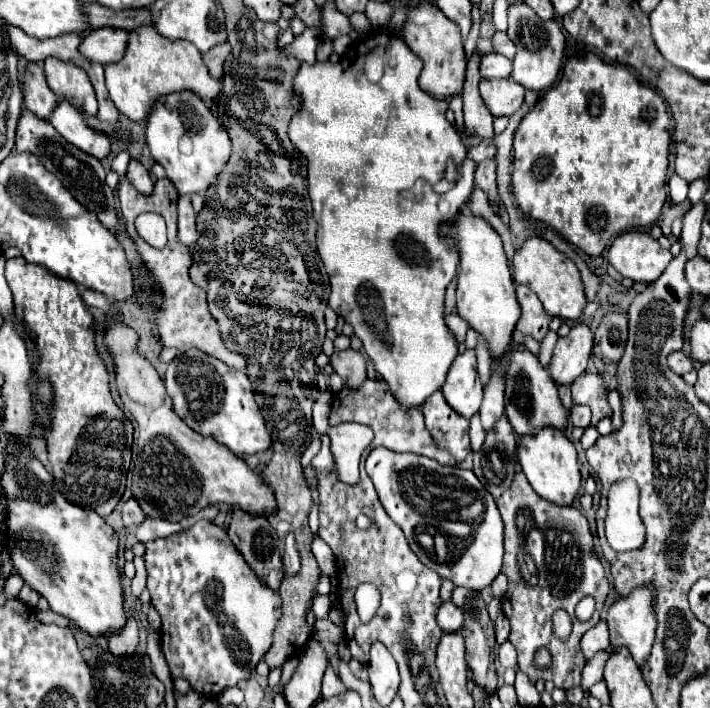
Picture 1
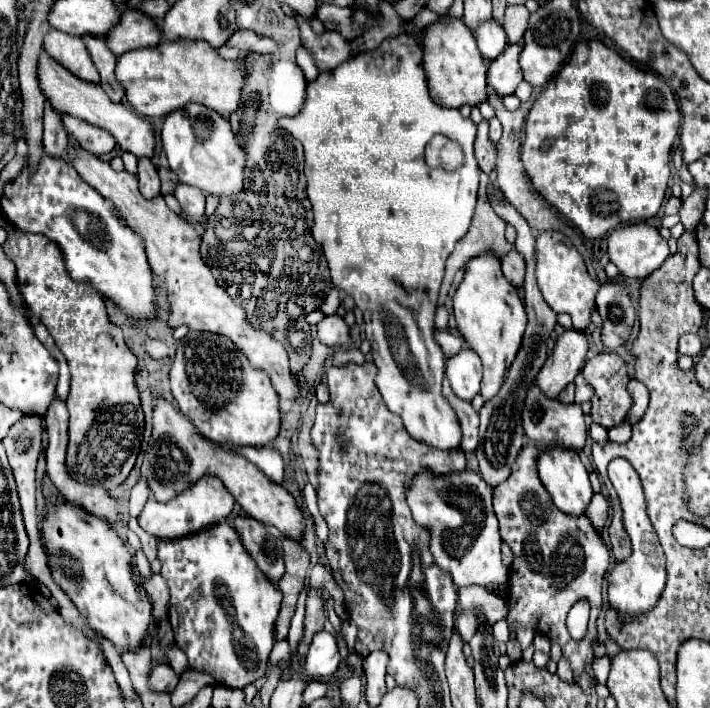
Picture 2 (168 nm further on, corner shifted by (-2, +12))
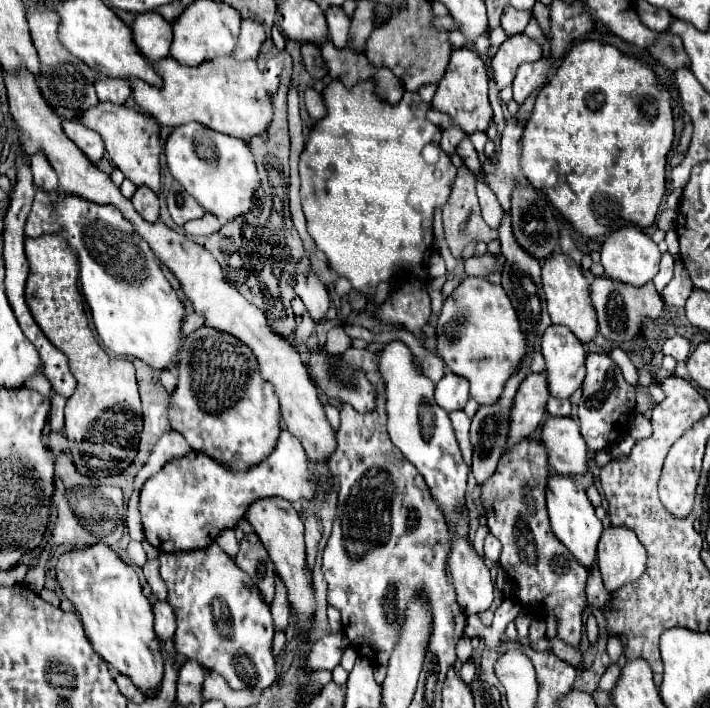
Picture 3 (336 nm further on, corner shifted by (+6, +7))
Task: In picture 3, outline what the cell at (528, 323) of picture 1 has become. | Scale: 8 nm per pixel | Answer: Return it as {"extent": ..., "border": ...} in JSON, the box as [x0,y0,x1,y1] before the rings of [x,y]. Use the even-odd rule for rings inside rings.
{"extent":[465,255,503,275],"border":[[[473,255],[473,257],[467,257],[465,259],[465,271],[467,271],[467,275],[489,275],[489,273],[493,273],[493,271],[497,271],[497,273],[501,273],[503,271],[503,257],[499,257],[499,259],[495,259],[495,257],[491,257],[491,255]]]}

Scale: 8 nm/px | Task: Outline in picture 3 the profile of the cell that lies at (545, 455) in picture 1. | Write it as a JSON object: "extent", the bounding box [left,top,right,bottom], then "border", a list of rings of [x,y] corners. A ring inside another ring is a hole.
{"extent":[547,473,603,571],"border":[[[553,473],[549,487],[547,487],[547,511],[551,517],[551,527],[553,527],[555,537],[571,551],[571,555],[579,561],[579,565],[591,571],[595,565],[597,543],[603,531],[603,525],[597,519],[595,509],[589,503],[587,493],[581,487],[581,483],[577,483],[575,477],[559,477],[557,473]]]}

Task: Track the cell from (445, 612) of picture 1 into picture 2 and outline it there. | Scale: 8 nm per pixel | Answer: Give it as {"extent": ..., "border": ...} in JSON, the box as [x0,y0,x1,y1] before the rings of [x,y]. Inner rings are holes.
{"extent":[455,610,477,642],"border":[[[469,610],[457,612],[455,614],[455,628],[459,630],[461,638],[467,642],[473,636],[473,632],[477,630],[477,618],[475,618],[475,614],[469,612]]]}

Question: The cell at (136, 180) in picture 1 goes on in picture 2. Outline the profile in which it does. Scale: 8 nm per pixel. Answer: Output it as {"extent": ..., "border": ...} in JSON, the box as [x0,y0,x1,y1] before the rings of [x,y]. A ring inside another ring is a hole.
{"extent":[137,158,159,198],"border":[[[139,158],[137,176],[139,176],[139,190],[145,198],[153,198],[159,194],[159,174],[149,158]]]}

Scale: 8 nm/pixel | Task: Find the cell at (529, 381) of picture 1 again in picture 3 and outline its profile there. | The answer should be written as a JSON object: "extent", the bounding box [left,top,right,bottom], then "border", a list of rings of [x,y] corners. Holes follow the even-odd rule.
{"extent":[541,417,591,475],"border":[[[571,417],[547,419],[541,441],[549,451],[549,465],[559,475],[583,475],[587,473],[591,451],[579,433],[579,425]]]}

